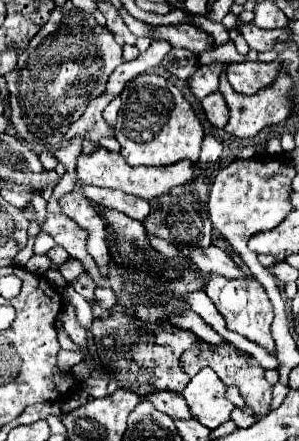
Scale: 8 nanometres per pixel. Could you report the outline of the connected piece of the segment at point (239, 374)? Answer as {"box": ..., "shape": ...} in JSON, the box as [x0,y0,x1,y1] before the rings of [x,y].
{"box":[182,341,272,419],"shape":[[[200,341],[198,347],[192,347],[190,351],[182,353],[182,369],[192,377],[198,373],[198,369],[202,367],[210,367],[216,371],[216,375],[226,383],[226,385],[234,385],[238,387],[242,399],[246,401],[246,405],[250,405],[254,409],[254,415],[258,419],[262,419],[268,413],[268,405],[272,401],[272,385],[264,379],[264,367],[258,365],[258,361],[254,357],[246,357],[242,355],[236,347],[232,347],[230,343],[224,345],[210,345],[206,341]]]}

